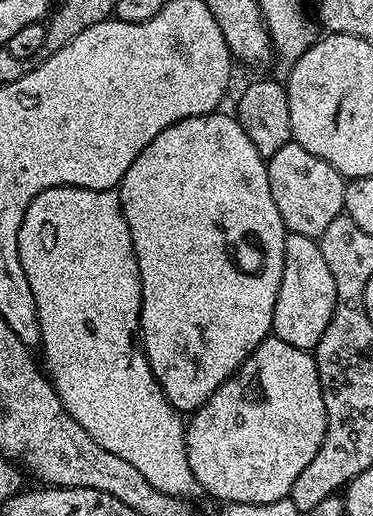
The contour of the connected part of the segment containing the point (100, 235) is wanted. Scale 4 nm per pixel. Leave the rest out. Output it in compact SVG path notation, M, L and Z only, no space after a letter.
M63 185L42 191L30 203L26 215L22 219L22 227L18 231L18 251L22 259L22 267L26 271L26 279L30 283L30 291L34 291L34 303L38 307L38 319L40 320L40 345L44 349L44 361L47 376L56 388L61 403L82 431L98 443L98 447L106 447L118 459L126 459L126 463L133 465L158 491L162 491L171 497L183 497L192 499L195 493L201 492L200 484L194 479L190 471L190 459L186 459L186 421L180 410L175 409L166 399L162 387L156 381L156 376L150 371L148 360L138 340L140 331L140 304L142 303L142 287L140 286L140 272L138 271L138 259L134 255L134 243L130 239L130 227L124 218L124 212L120 206L120 195L116 189L83 189L73 185Z

